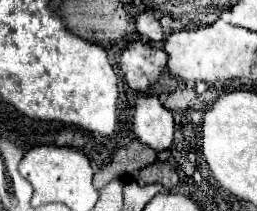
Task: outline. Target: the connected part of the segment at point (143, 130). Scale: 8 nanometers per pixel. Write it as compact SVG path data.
M140 94L134 110L134 134L142 144L152 146L156 152L166 150L174 136L172 112L158 100L158 96Z

